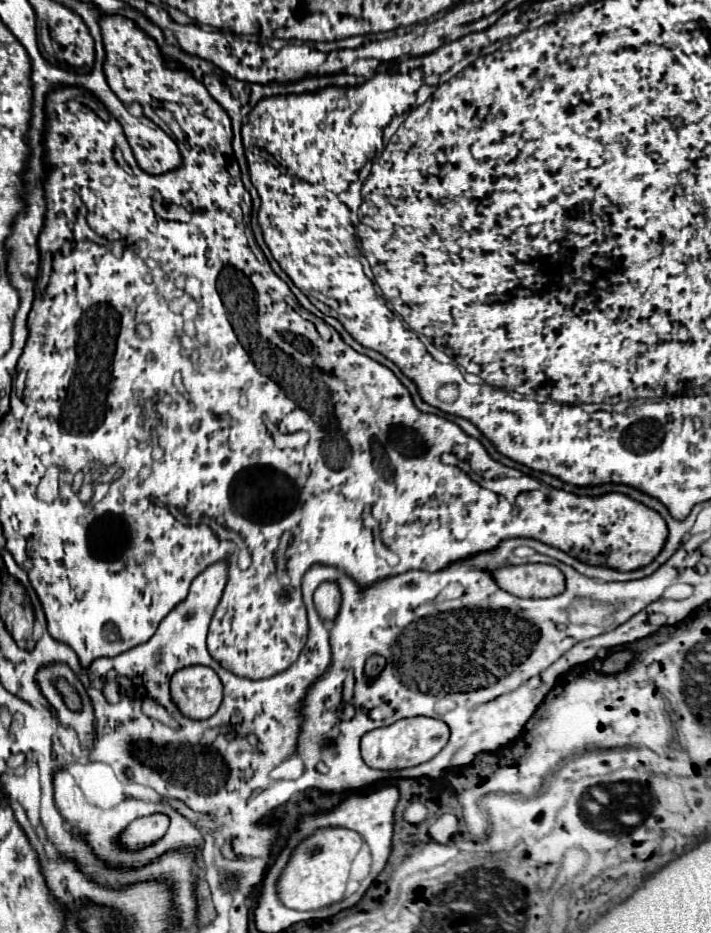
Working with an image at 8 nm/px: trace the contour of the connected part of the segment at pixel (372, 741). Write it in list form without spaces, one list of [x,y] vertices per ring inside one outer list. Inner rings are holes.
[[[410,717],[366,733],[362,737],[362,753],[364,753],[364,761],[370,767],[396,771],[396,769],[406,769],[430,761],[448,743],[448,737],[450,737],[450,729],[444,721],[432,717]]]

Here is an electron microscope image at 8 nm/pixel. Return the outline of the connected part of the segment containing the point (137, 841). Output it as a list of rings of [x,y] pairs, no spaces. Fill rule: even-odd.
[[[154,813],[154,815],[140,817],[140,819],[136,819],[128,825],[128,829],[120,835],[120,841],[130,849],[150,845],[166,833],[168,821],[170,821],[170,817],[164,815],[164,813]]]

